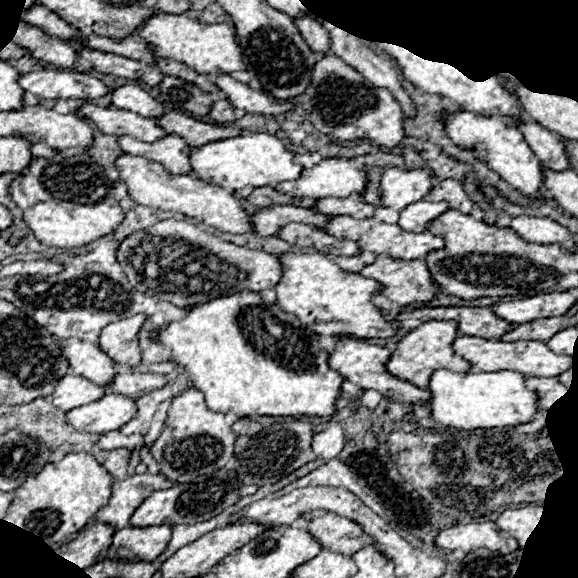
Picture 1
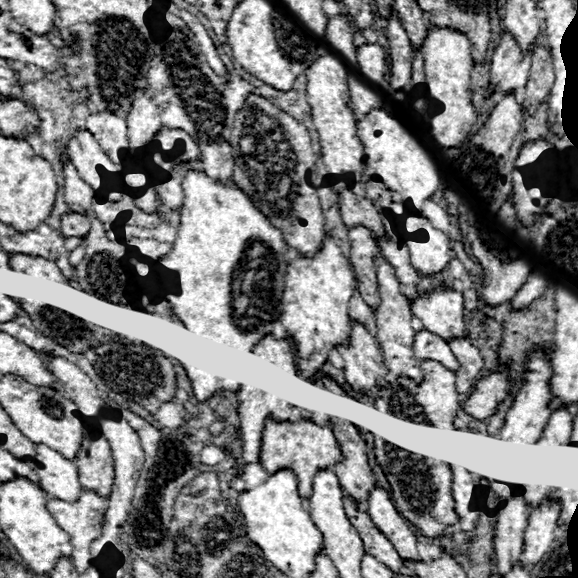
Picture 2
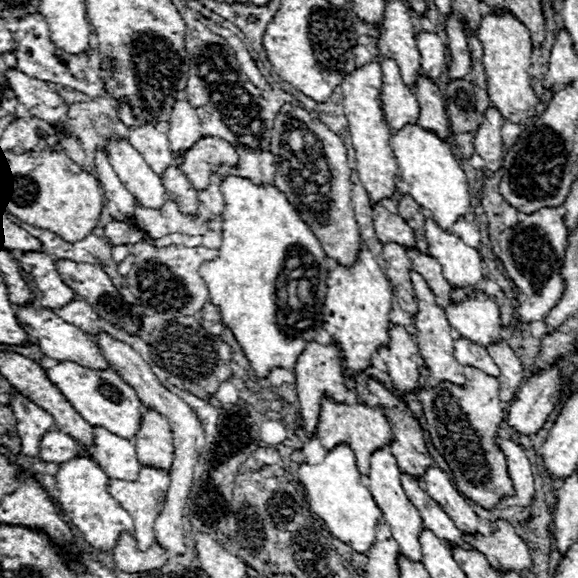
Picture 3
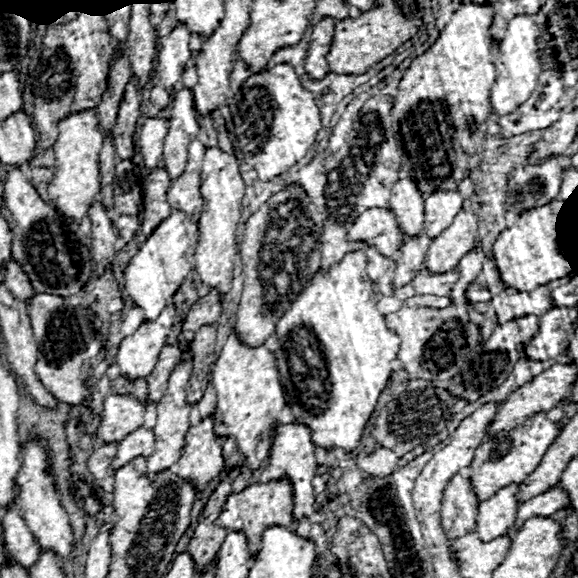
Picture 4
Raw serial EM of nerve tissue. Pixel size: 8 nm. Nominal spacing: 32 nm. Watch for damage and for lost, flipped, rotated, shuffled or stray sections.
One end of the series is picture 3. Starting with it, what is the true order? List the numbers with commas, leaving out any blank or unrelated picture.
3, 2, 4, 1

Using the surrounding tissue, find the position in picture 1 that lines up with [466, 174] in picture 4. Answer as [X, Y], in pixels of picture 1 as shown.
[28, 397]

